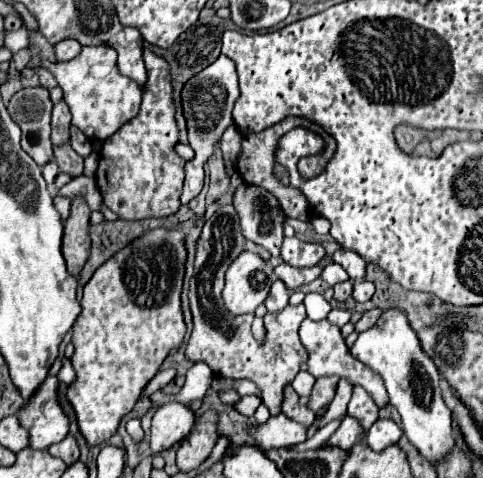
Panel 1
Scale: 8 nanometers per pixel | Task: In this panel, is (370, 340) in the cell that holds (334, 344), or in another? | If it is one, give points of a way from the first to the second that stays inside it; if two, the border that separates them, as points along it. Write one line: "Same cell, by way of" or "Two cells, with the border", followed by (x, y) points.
Two cells, with the border (350, 347), (350, 352), (355, 359), (369, 365), (373, 371), (376, 371), (381, 376), (381, 379), (384, 379), (385, 387), (389, 394), (389, 403)

